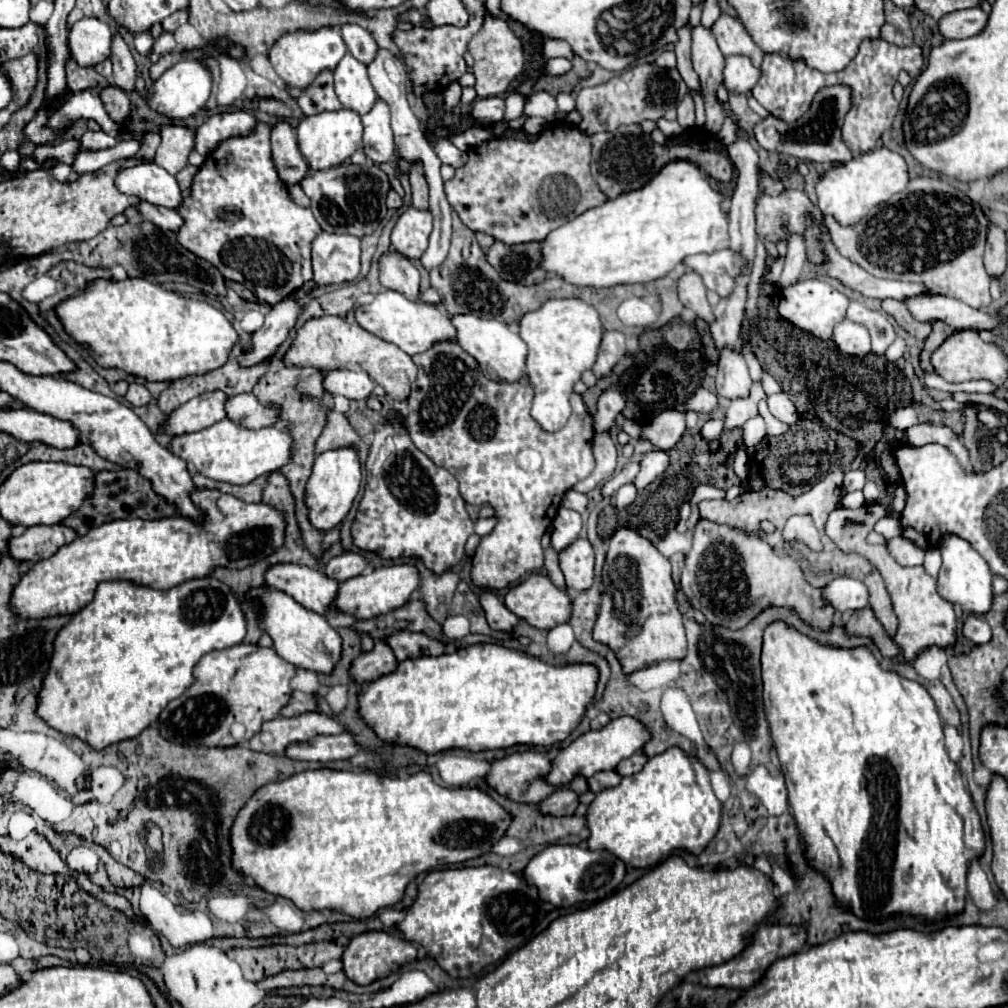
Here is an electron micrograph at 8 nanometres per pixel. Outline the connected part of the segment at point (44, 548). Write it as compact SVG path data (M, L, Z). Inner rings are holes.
M64 524L52 526L30 526L18 538L10 540L10 554L20 562L38 562L50 558L58 548L70 544L76 532Z

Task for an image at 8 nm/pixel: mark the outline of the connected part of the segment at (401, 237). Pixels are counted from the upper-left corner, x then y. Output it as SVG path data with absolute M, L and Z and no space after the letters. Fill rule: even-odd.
M408 208L392 230L392 246L406 258L420 258L432 232L432 212Z

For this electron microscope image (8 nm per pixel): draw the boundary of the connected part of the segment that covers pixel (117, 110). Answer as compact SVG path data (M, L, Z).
M104 86L104 88L98 88L98 96L108 112L108 116L122 124L122 120L130 114L130 98L124 90L116 88L116 86Z

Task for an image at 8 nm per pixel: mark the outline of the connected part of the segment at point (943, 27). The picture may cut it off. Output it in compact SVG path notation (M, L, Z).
M968 8L968 10L956 10L952 14L946 14L940 22L940 34L950 38L970 38L976 36L988 22L988 14L980 8Z

